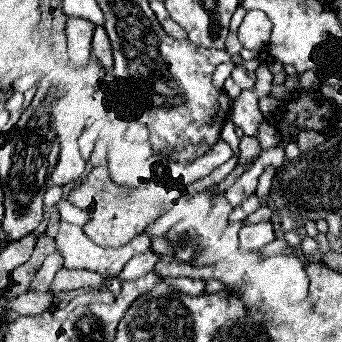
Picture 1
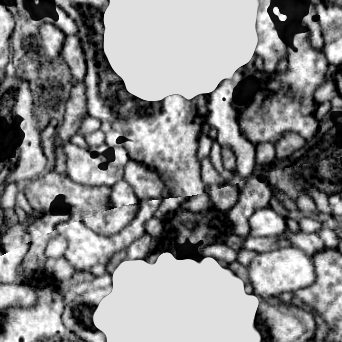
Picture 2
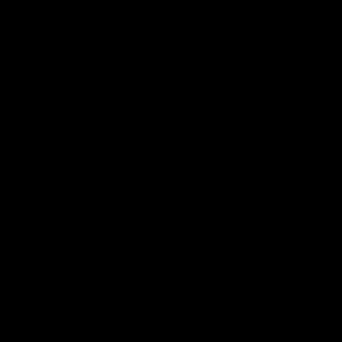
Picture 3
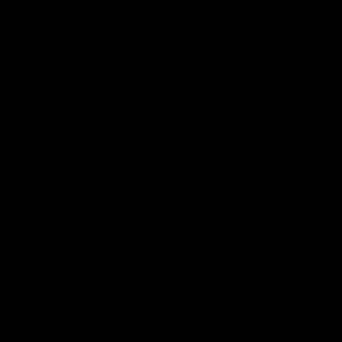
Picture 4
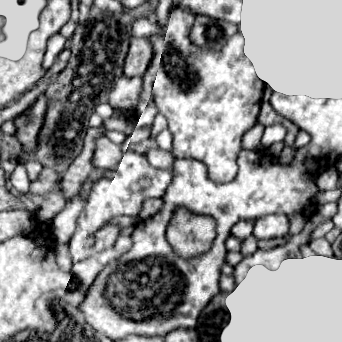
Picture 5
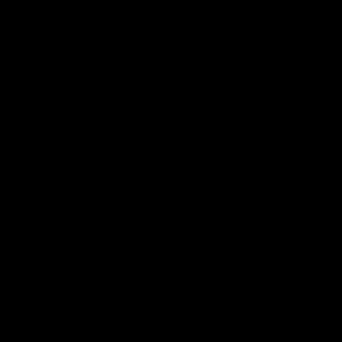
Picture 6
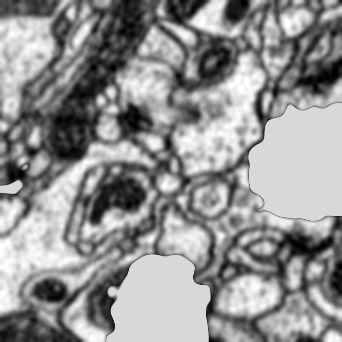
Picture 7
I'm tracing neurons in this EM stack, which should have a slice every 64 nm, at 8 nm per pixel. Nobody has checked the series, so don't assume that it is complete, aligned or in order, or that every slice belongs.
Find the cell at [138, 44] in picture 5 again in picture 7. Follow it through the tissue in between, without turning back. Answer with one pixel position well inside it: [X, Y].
[157, 44]

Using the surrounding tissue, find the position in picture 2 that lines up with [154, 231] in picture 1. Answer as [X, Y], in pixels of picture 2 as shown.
[149, 215]

